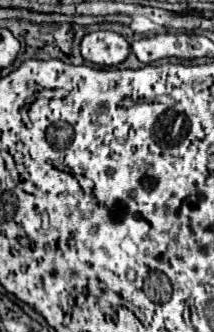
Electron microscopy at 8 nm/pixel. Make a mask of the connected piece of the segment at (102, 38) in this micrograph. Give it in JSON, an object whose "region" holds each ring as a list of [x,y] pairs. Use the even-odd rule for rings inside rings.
{"region":[[[111,30],[91,32],[81,40],[81,56],[97,66],[117,66],[129,54],[129,42]]]}

